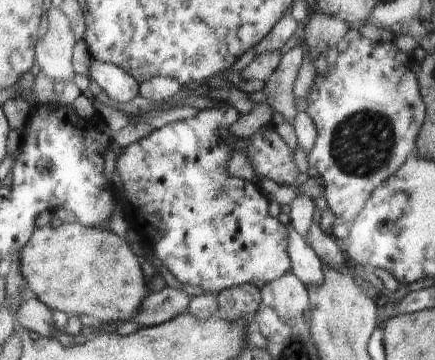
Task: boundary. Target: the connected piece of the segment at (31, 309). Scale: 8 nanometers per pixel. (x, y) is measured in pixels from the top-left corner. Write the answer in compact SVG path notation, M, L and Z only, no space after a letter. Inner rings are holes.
M27 294L17 316L17 325L21 324L30 331L35 331L41 338L51 339L57 334L51 310L36 297Z

